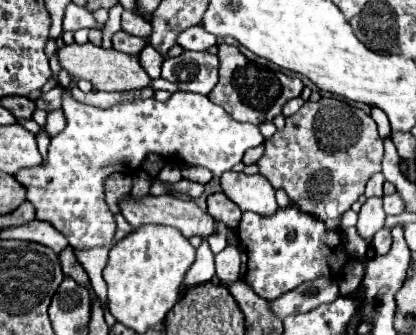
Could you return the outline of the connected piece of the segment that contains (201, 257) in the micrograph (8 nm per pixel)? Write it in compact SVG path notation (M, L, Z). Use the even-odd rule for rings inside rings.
M202 240L200 248L196 250L196 260L194 260L194 264L190 266L190 270L186 272L184 282L182 282L182 286L180 286L180 296L182 296L182 292L186 292L186 290L190 290L190 288L194 288L194 286L200 286L200 284L210 282L210 280L214 278L214 268L212 268L212 264L214 264L214 254L210 252L208 242Z

